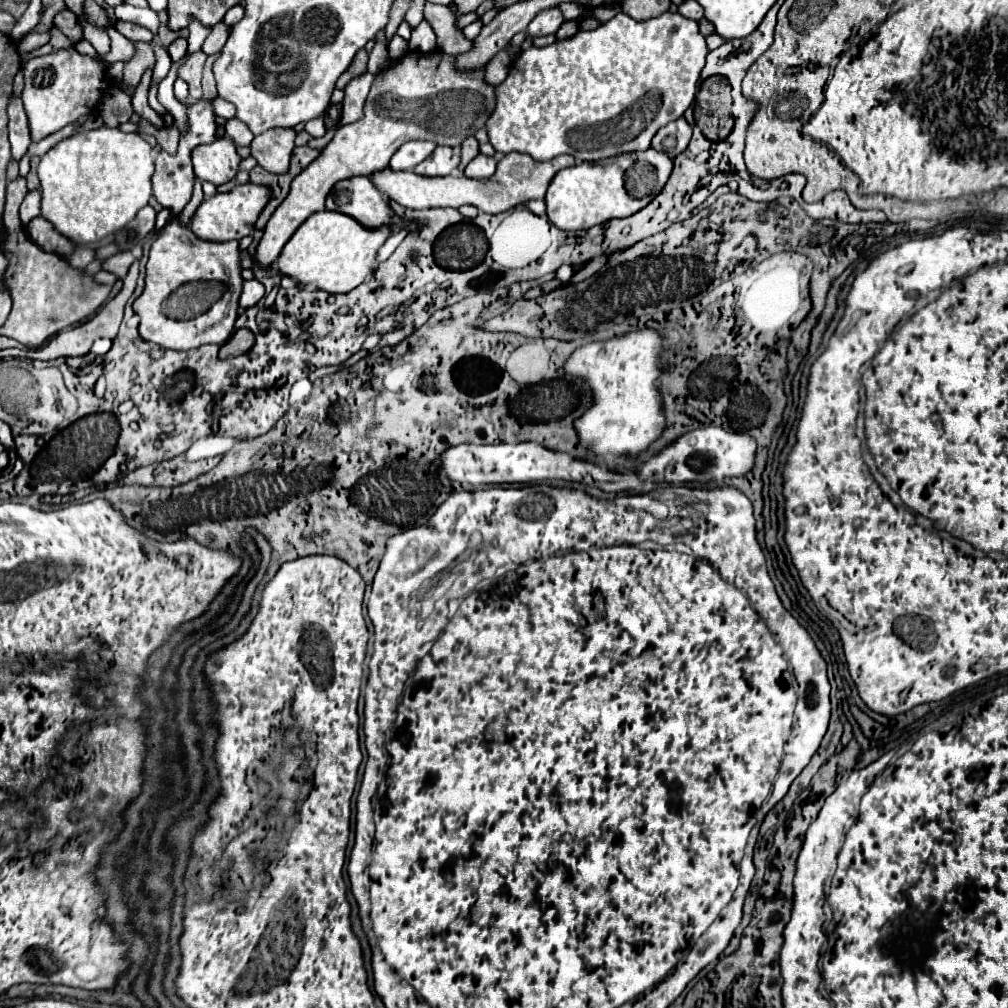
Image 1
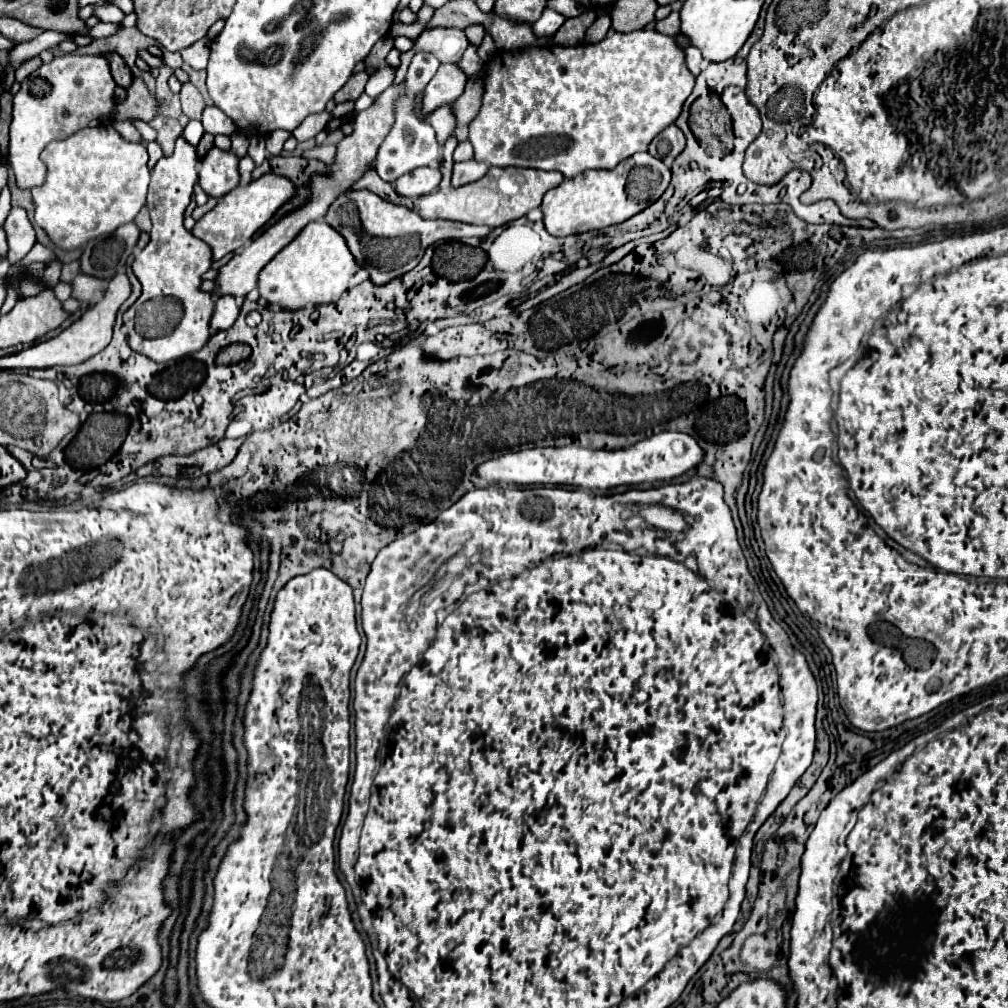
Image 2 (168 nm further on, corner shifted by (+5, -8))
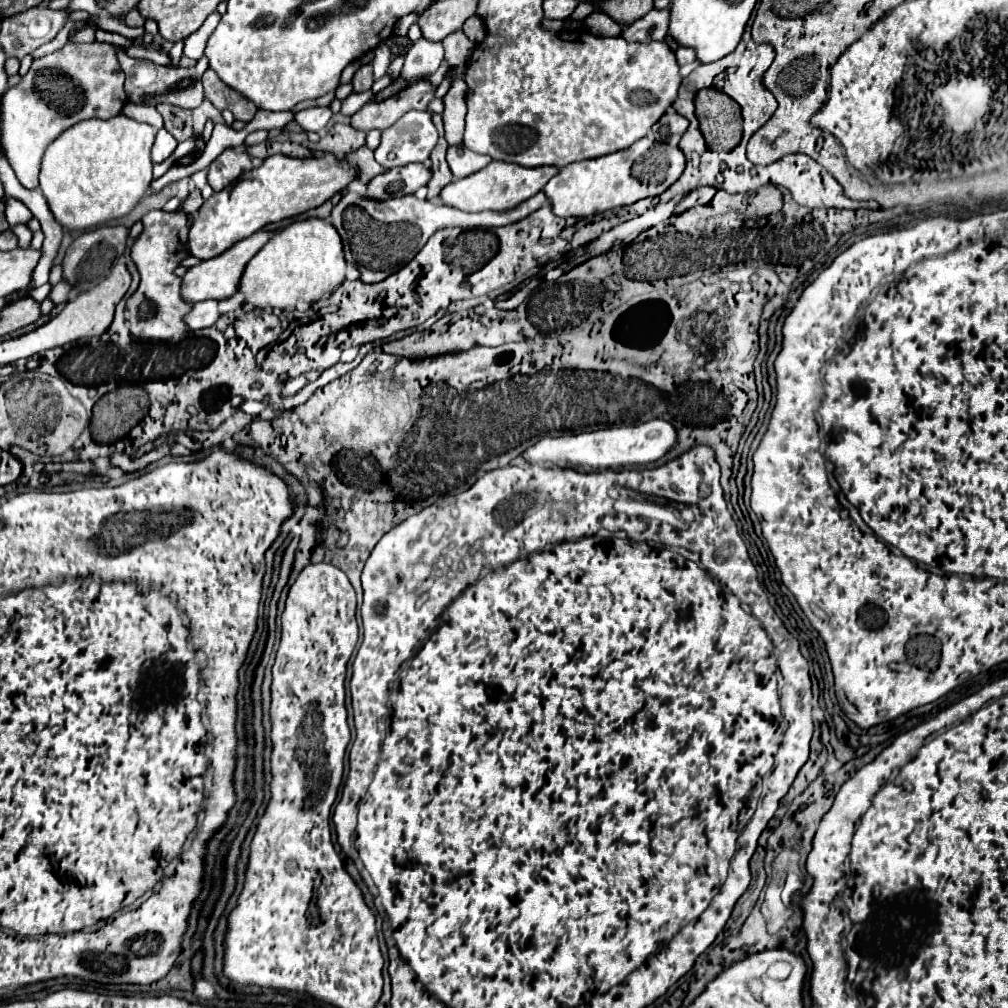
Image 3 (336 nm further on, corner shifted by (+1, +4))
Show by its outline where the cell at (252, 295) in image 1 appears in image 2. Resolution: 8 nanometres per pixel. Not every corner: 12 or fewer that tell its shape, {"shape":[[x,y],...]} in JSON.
{"shape":[[221,295],[211,319],[213,331],[229,329],[241,305]]}

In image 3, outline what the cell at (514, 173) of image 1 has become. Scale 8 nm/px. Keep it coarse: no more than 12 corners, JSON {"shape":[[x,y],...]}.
{"shape":[[491,161],[451,181],[455,209],[507,211],[539,193],[557,167]]}

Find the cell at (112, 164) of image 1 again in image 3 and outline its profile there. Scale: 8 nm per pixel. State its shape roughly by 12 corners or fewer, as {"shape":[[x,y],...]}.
{"shape":[[87,119],[41,159],[65,229],[127,215],[151,183],[155,129]]}

